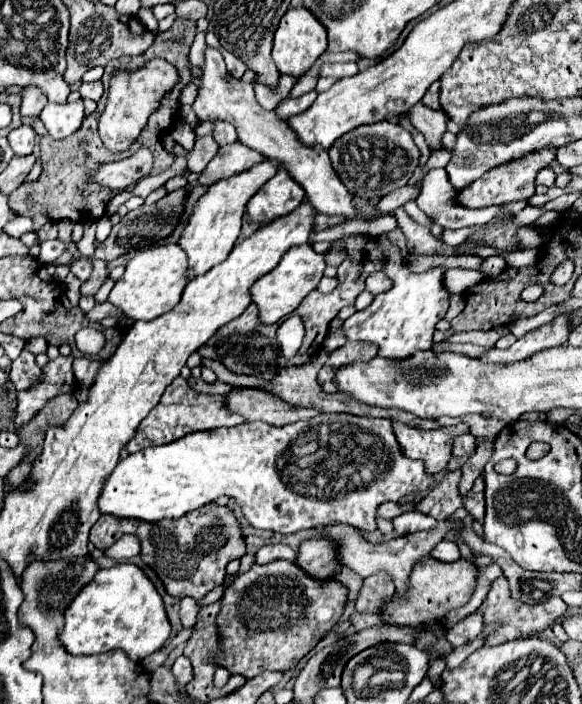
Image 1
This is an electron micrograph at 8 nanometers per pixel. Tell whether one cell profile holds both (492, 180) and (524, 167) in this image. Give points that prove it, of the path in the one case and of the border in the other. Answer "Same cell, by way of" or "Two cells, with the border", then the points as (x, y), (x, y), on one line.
Same cell, by way of (508, 169)

